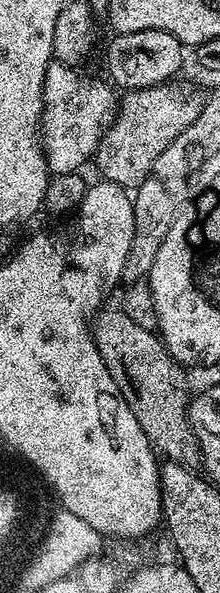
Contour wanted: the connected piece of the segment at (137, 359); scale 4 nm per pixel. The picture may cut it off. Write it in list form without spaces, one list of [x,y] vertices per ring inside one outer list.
[[[102,307],[92,318],[91,328],[95,347],[111,371],[111,379],[121,388],[125,402],[131,407],[143,435],[162,458],[181,465],[197,467],[202,464],[201,448],[189,422],[191,392],[185,386],[186,370],[167,351],[160,336],[147,327],[139,327],[120,307]]]

